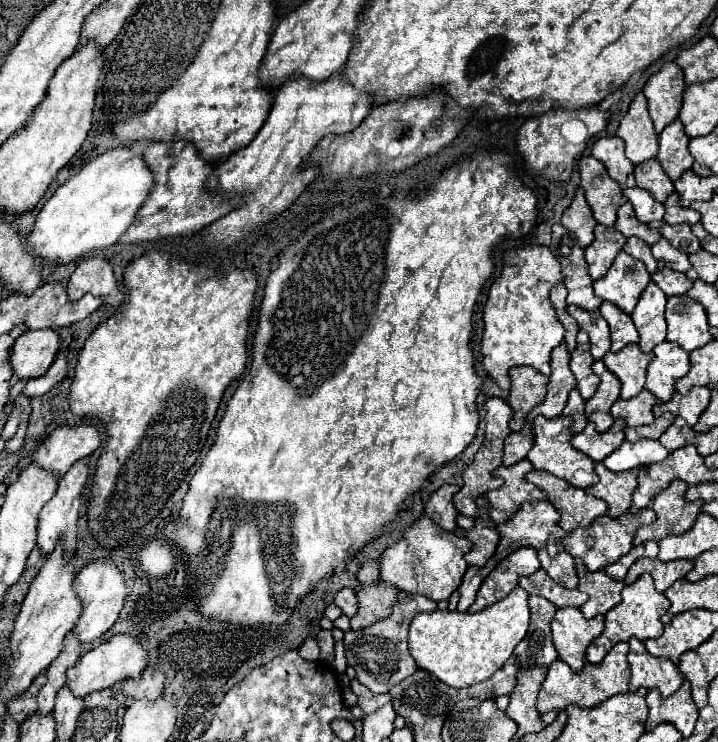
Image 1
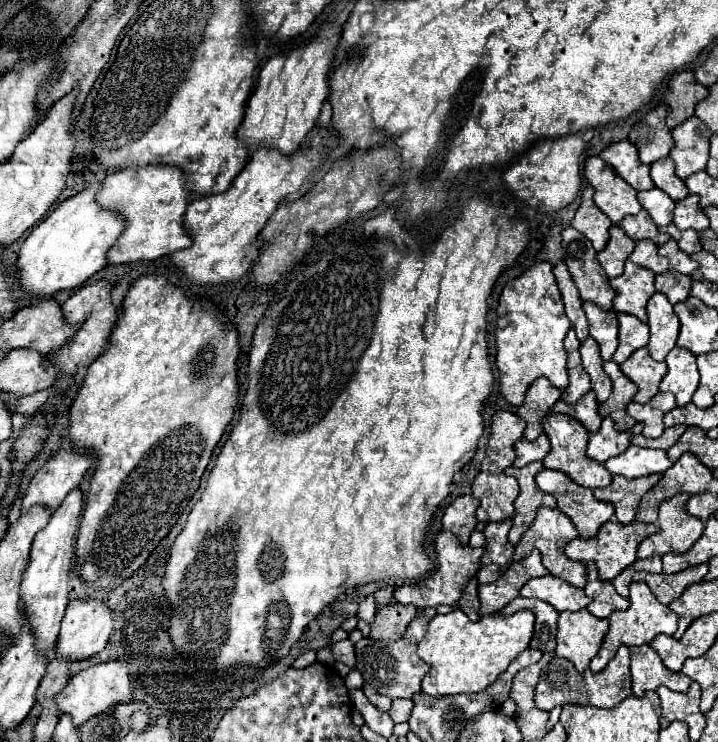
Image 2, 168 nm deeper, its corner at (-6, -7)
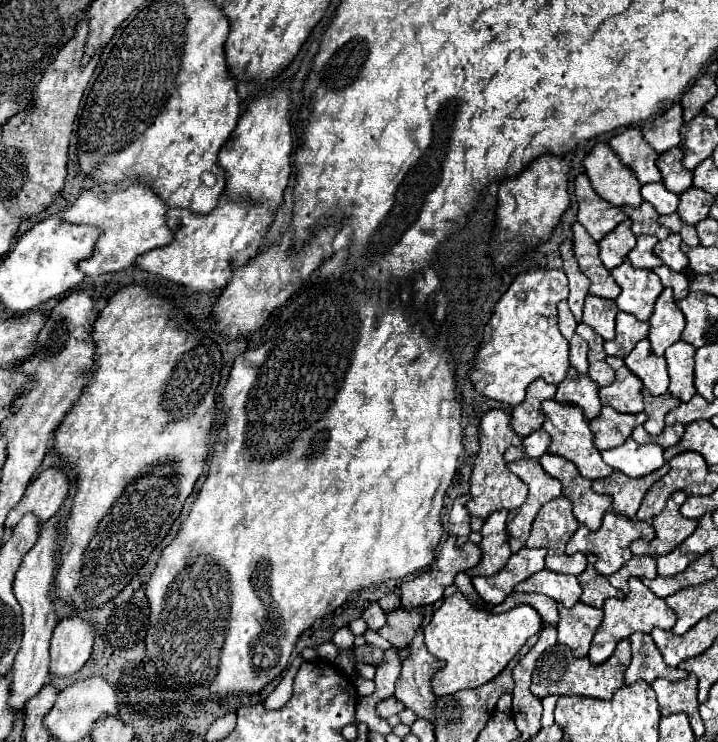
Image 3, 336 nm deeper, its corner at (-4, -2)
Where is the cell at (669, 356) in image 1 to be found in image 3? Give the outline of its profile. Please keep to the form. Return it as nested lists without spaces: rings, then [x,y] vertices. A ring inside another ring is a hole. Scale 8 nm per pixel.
[[[677,341],[673,347],[665,351],[667,367],[669,367],[669,393],[681,401],[689,401],[695,395],[693,387],[693,355],[695,347]]]

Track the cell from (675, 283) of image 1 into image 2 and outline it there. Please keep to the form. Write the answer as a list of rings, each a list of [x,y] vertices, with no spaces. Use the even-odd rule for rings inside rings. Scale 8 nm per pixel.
[[[665,272],[665,274],[659,274],[655,278],[655,286],[659,292],[663,292],[671,304],[677,304],[677,302],[683,302],[687,296],[689,296],[689,290],[691,290],[691,276],[683,276],[679,272]]]

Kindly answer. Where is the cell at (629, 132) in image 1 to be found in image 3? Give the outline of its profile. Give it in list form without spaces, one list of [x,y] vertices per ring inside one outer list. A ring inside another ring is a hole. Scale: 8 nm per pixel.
[[[675,103],[669,113],[653,119],[649,125],[645,125],[641,129],[645,141],[661,155],[673,147],[679,145],[681,137],[679,137],[679,127],[683,125],[683,119],[681,119],[681,105]]]

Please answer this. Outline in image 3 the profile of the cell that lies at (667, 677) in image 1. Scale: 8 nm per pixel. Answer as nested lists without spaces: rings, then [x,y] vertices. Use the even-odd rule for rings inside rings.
[[[633,633],[629,637],[629,641],[631,641],[633,659],[631,659],[631,665],[625,671],[625,683],[627,685],[633,685],[641,679],[647,681],[647,683],[653,683],[659,677],[665,677],[669,681],[677,681],[677,679],[687,677],[687,671],[677,669],[677,667],[669,667],[663,661],[663,655],[659,653],[651,635]]]

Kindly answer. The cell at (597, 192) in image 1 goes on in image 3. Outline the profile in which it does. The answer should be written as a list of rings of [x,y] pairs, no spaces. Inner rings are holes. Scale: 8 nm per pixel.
[[[597,143],[583,159],[583,167],[595,193],[609,205],[637,207],[643,203],[639,193],[641,183],[635,179],[631,169],[619,161],[607,143]]]

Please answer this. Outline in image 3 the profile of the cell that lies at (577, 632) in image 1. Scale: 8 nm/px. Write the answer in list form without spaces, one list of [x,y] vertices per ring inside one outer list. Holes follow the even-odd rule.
[[[575,603],[571,609],[559,605],[559,643],[567,645],[575,657],[587,657],[593,635],[603,621],[603,609],[585,603]]]

